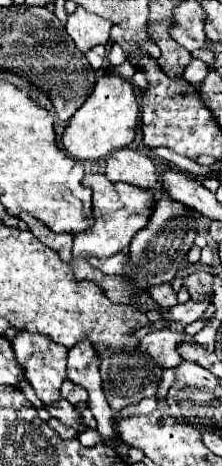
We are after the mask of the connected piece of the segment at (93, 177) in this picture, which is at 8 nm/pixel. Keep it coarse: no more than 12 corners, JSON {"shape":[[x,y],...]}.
{"shape":[[86,174],[94,224],[74,258],[108,258],[148,224],[152,194]]}

